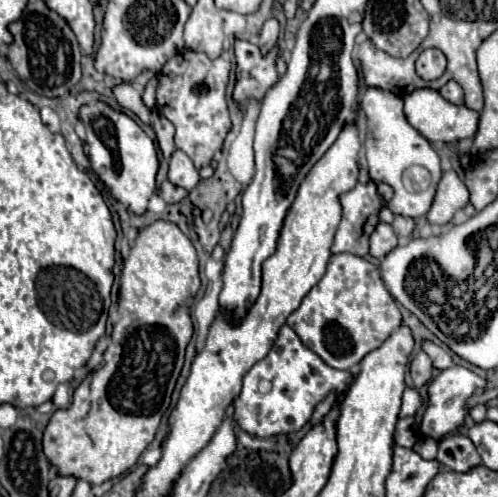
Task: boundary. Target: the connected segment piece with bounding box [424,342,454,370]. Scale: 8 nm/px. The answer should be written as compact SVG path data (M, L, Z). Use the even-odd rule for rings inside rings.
M424 342L424 352L430 356L432 364L438 368L438 370L444 370L444 368L450 368L454 362L452 358L448 356L448 352L444 352L440 346L436 346L434 342Z

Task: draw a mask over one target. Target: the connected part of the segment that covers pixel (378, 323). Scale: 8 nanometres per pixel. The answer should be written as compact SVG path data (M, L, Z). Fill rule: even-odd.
M332 254L326 274L304 296L300 308L288 316L286 324L328 366L352 370L402 324L402 314L396 300L386 292L380 272L372 262L354 254Z

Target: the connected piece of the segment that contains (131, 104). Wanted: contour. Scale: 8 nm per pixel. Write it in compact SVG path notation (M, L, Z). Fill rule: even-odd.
M144 71L132 84L120 84L114 88L114 96L122 108L132 110L142 122L150 122L150 110L142 102L142 93L148 80L153 77L150 71Z

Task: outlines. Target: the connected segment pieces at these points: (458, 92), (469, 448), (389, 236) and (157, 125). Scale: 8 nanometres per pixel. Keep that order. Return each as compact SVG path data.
M450 80L446 86L442 86L442 88L440 88L440 94L442 94L448 102L452 102L452 104L464 104L462 86L460 86L458 82L454 82L454 80Z
M452 434L452 438L442 438L438 442L438 462L456 472L468 472L482 460L476 446L464 434Z
M380 222L370 236L370 254L374 258L382 258L382 256L386 256L386 252L390 252L396 246L398 246L398 238L396 238L392 226L386 222Z
M152 110L152 122L150 124L152 124L154 132L156 132L158 146L160 146L162 154L164 154L164 158L168 160L172 156L172 152L176 150L174 148L174 126L158 110Z

